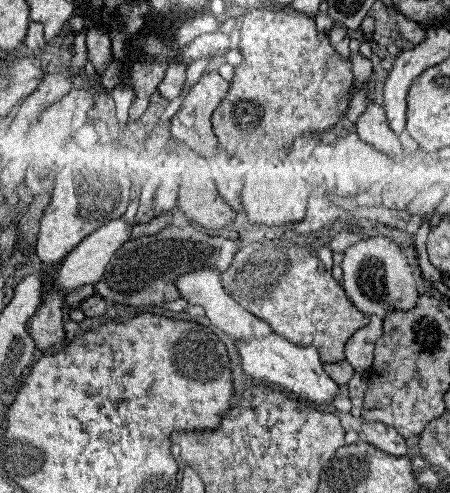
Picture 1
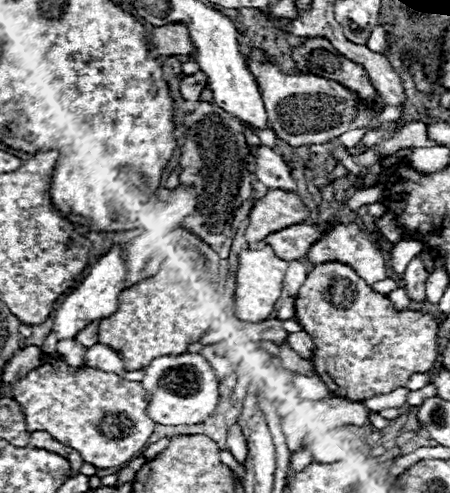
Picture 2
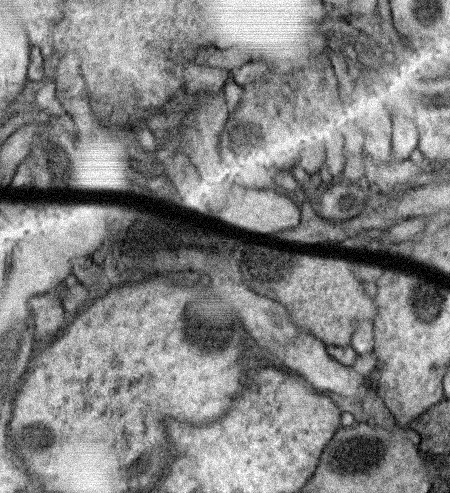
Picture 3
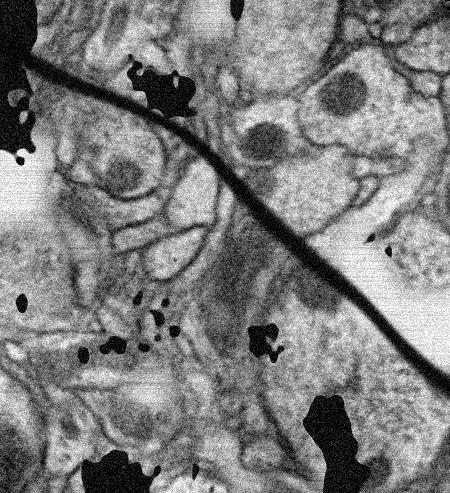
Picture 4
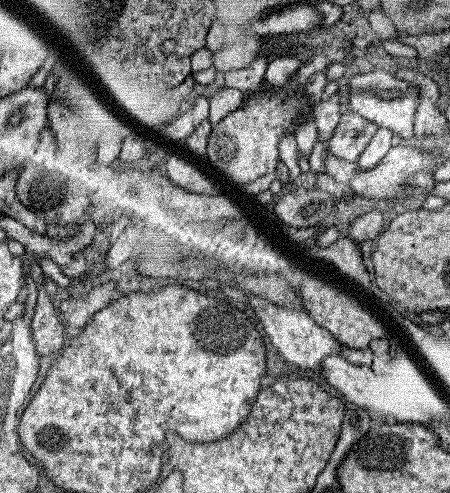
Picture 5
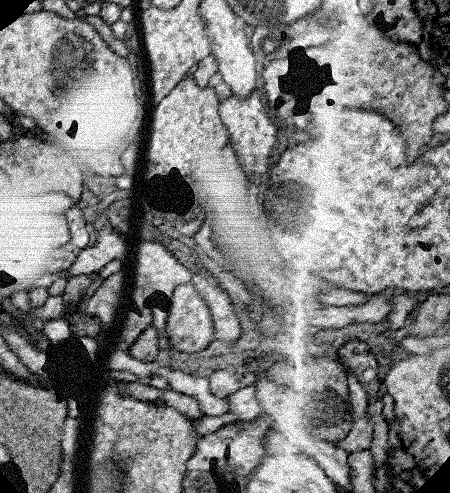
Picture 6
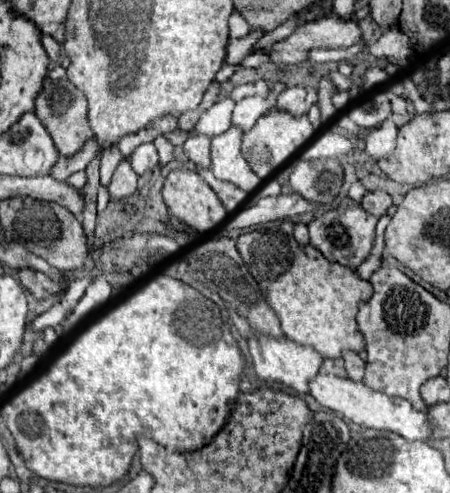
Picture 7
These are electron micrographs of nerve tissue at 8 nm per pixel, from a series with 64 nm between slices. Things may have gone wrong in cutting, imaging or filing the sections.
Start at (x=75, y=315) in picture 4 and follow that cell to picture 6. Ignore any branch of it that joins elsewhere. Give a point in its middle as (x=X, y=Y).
(x=208, y=424)

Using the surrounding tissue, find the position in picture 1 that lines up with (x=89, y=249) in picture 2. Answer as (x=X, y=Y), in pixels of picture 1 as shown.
(x=257, y=386)

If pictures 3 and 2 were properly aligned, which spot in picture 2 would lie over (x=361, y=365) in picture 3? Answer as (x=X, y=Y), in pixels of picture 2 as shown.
(x=74, y=353)

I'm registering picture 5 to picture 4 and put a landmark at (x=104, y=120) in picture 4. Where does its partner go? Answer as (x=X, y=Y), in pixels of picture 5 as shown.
(x=270, y=109)

